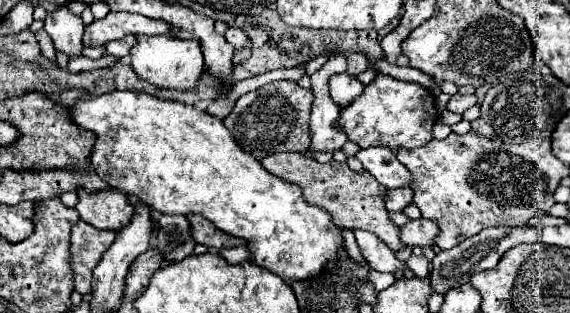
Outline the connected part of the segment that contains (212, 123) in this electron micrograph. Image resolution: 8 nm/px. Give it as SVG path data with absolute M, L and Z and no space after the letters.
M141 91L105 93L87 101L77 101L67 111L69 119L75 121L75 125L89 129L97 135L91 153L91 165L103 181L119 191L125 191L127 195L135 195L159 213L201 213L205 219L213 221L217 229L247 239L253 261L259 267L265 267L271 273L279 275L287 283L319 275L319 271L327 267L327 261L335 259L337 251L343 247L341 229L331 223L331 217L323 209L305 203L297 185L267 173L257 159L253 159L235 143L223 121L209 113L197 111L195 107L179 101L165 101Z

